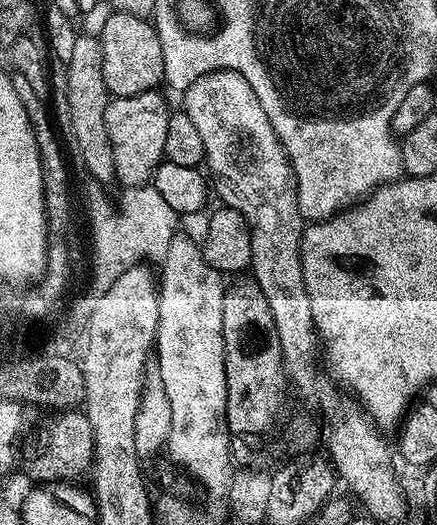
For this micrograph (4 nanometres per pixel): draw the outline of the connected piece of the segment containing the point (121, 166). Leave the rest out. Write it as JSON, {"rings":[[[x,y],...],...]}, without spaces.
{"rings":[[[153,90],[133,96],[117,96],[109,99],[106,106],[106,130],[110,134],[110,146],[114,150],[116,180],[122,182],[124,188],[147,185],[158,165],[165,159],[170,107],[168,108],[162,93],[163,91]]]}

